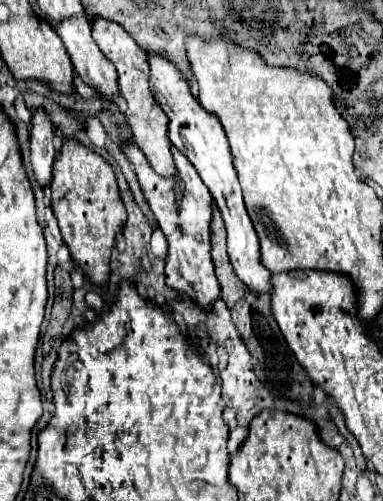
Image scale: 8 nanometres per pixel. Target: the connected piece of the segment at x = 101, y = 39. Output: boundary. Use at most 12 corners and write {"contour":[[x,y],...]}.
{"contour":[[116,22],[92,36],[118,72],[136,146],[176,176],[168,118],[152,98],[148,56]]}

